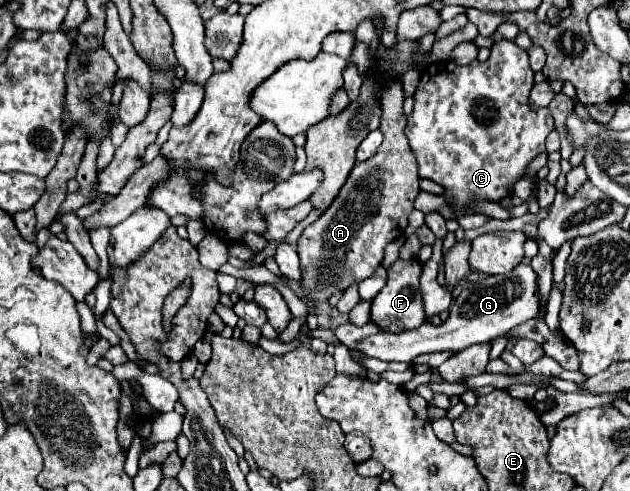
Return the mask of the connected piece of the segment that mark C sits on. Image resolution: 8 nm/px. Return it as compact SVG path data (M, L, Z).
M496 41L490 49L490 57L482 63L482 61L472 61L470 65L456 65L454 61L440 61L440 63L432 63L428 65L424 71L422 71L422 77L420 77L420 85L414 93L414 111L412 115L408 117L408 125L406 125L406 137L410 141L410 147L412 147L412 153L418 161L418 173L420 177L426 177L426 179L432 179L440 185L444 185L444 195L450 199L452 207L454 207L454 213L456 215L464 215L468 205L474 201L474 199L490 199L490 201L500 201L504 197L508 197L512 193L512 187L514 183L524 175L524 169L526 165L530 163L532 157L536 157L538 153L544 151L544 143L546 143L546 137L548 133L554 129L554 121L552 121L552 115L550 111L544 107L544 109L538 109L538 111L532 111L530 105L528 105L528 95L530 95L530 89L534 85L534 71L530 69L530 63L528 63L528 53L522 51L514 41Z

